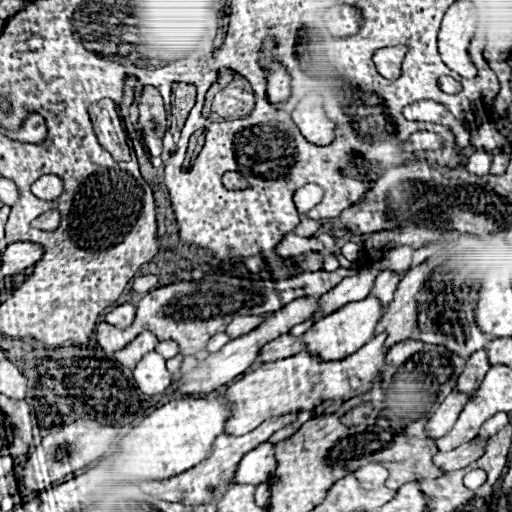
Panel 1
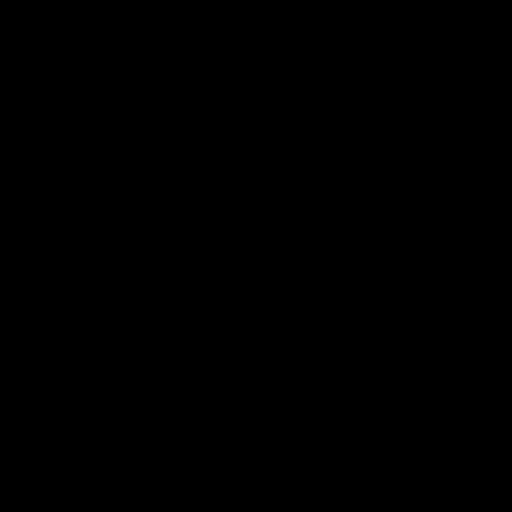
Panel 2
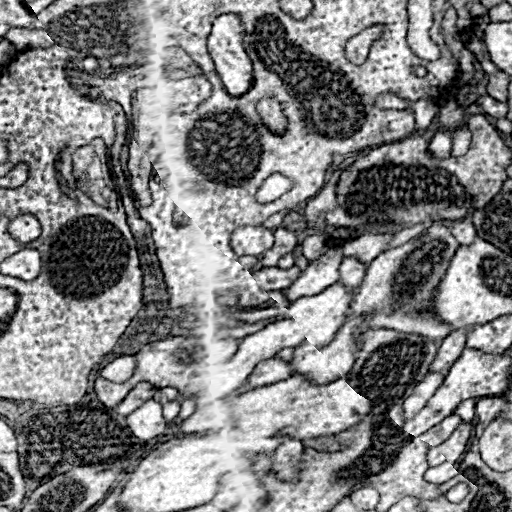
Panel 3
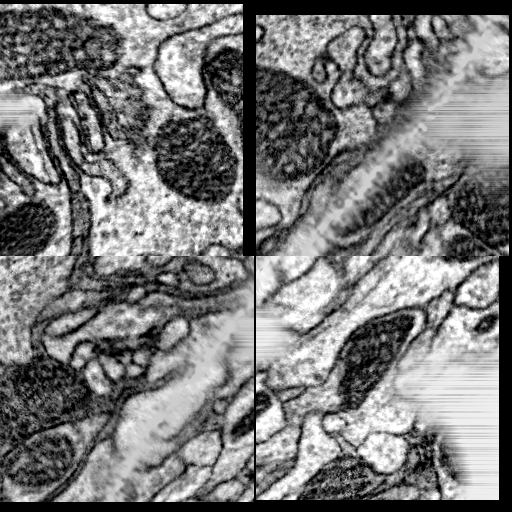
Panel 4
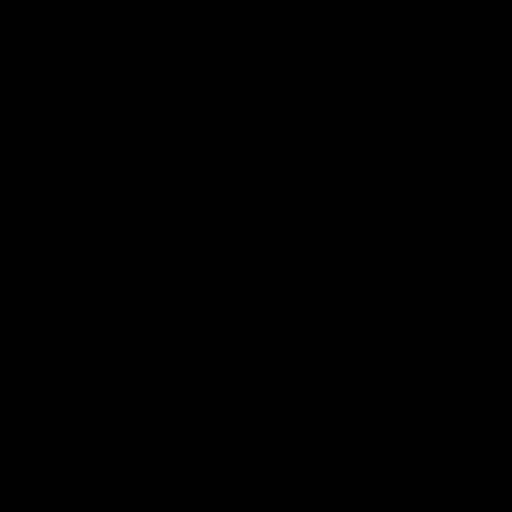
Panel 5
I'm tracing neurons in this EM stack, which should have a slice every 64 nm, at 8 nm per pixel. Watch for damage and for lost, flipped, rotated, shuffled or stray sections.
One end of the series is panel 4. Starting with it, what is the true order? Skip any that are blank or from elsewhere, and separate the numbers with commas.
4, 3, 1

